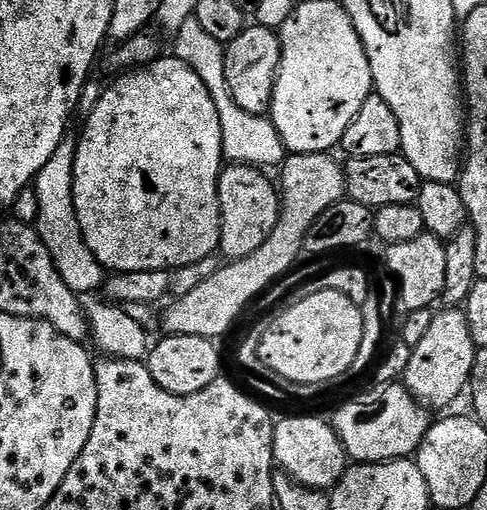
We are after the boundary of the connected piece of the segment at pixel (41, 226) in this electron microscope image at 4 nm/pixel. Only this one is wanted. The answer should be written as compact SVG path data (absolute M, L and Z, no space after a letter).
M64 136L62 143L58 147L58 151L54 151L54 155L50 155L50 160L46 162L46 167L42 167L42 171L38 171L34 188L40 213L37 215L34 226L37 235L41 237L42 243L45 244L46 249L52 256L54 266L57 267L59 275L61 275L63 282L66 283L66 287L79 295L82 293L96 293L106 280L106 270L94 255L94 251L90 251L90 247L84 241L82 227L78 223L78 211L74 211L74 159L76 158L76 142L77 138L75 136Z

